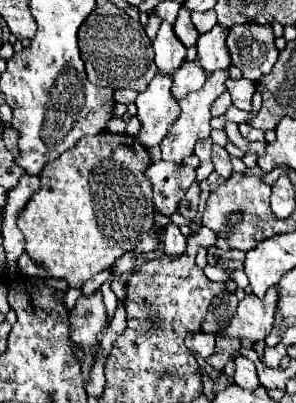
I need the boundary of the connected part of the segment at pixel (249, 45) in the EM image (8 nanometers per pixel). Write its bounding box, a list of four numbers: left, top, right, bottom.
[226,25,278,81]

